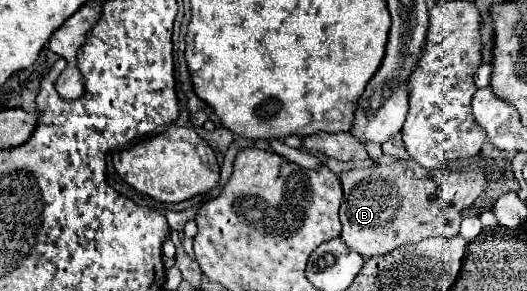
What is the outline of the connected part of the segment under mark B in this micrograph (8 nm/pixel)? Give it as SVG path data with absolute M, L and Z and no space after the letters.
M413 158L343 170L339 178L343 186L341 238L351 250L359 250L367 258L387 254L401 244L419 242L429 236L457 236L467 198L475 200L487 182L481 168L467 178L467 168L449 170L441 166L427 170Z

